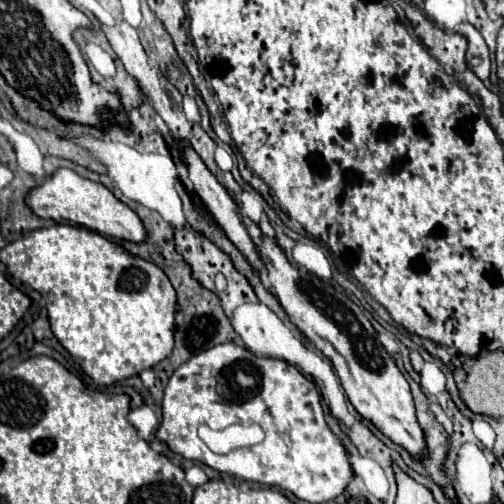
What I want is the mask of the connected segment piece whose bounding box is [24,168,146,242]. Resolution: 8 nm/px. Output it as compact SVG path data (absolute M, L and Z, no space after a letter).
M58 168L52 176L46 176L40 186L34 186L28 192L24 202L40 218L50 218L54 222L66 220L66 222L84 226L88 230L94 230L98 234L106 234L118 240L140 242L146 236L144 224L140 224L140 218L126 204L116 200L116 196L112 196L108 188L88 178L82 178L74 170L68 170L68 168Z

